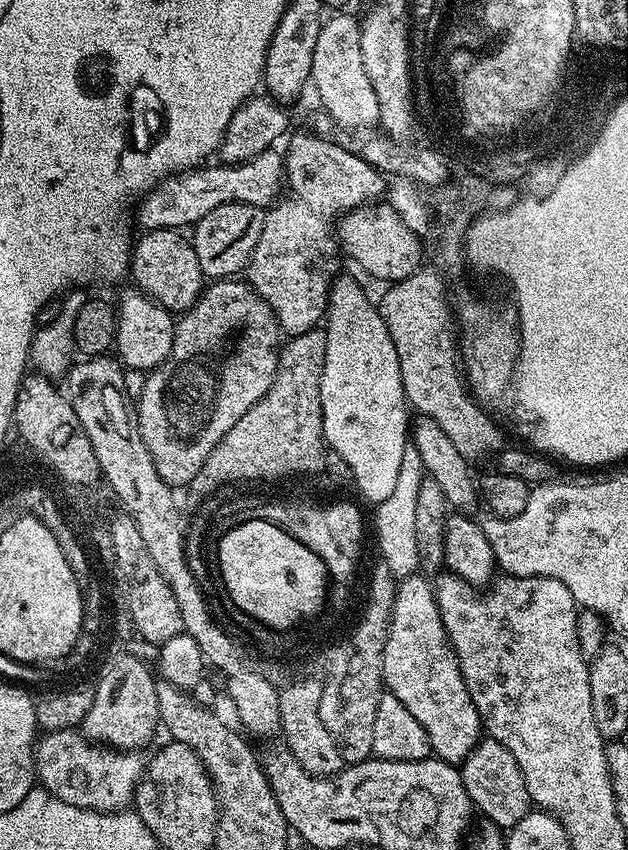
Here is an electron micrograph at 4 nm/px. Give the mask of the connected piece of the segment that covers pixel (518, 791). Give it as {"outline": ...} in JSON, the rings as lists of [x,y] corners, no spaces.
{"outline":[[[491,738],[481,739],[476,749],[459,765],[459,769],[466,792],[472,799],[473,809],[497,827],[510,830],[533,811],[534,805],[526,790],[526,778],[522,778],[522,770],[518,762],[514,762],[514,754],[510,754],[502,742]]]}

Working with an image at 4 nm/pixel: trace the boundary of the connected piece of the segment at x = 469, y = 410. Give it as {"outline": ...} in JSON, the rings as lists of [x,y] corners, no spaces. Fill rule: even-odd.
{"outline":[[[424,266],[417,269],[414,275],[395,281],[387,288],[389,289],[384,296],[378,300],[377,308],[380,317],[386,322],[391,341],[398,353],[399,373],[402,374],[405,400],[415,411],[418,410],[419,415],[429,416],[438,422],[463,457],[475,460],[478,456],[499,449],[502,441],[496,426],[497,421],[471,396],[461,376],[458,367],[455,319],[449,307],[440,273],[430,266]]]}

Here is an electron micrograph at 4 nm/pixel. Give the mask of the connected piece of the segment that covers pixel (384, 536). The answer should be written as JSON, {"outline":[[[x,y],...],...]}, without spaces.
{"outline":[[[409,442],[406,450],[402,450],[402,467],[398,469],[398,479],[386,502],[375,505],[376,512],[376,544],[380,547],[379,559],[386,566],[390,566],[392,575],[397,578],[417,575],[420,568],[418,554],[418,538],[414,538],[414,517],[418,489],[425,478],[422,466],[422,454],[418,454],[416,445]]]}

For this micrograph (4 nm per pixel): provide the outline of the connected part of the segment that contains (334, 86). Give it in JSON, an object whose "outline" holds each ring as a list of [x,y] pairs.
{"outline":[[[336,14],[333,20],[325,19],[320,26],[318,46],[314,46],[314,62],[312,63],[311,87],[316,87],[320,95],[319,107],[328,112],[333,123],[340,128],[368,128],[377,123],[379,118],[378,99],[375,98],[374,88],[363,69],[362,50],[359,46],[360,27],[358,20],[348,14]]]}

